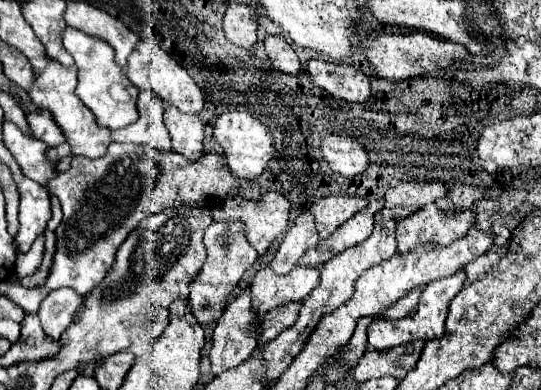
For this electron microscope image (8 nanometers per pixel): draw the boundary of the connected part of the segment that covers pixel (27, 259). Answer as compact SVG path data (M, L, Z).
M44 237L36 239L36 241L32 243L32 249L16 259L16 273L18 273L20 277L34 275L36 269L40 267L40 263L42 263L42 255L44 255Z

